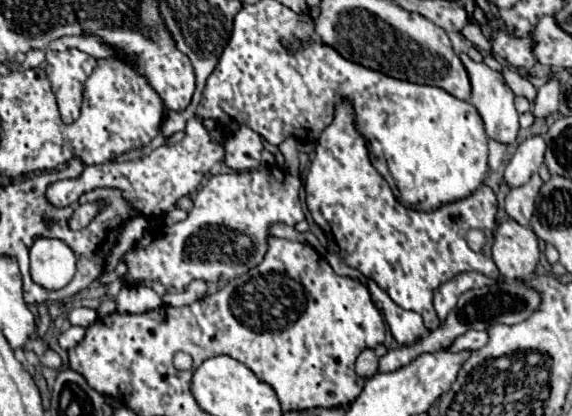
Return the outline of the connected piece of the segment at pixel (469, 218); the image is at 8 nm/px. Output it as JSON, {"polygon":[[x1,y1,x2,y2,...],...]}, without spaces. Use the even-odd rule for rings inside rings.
{"polygon":[[349,101,337,105,333,123,317,139,305,191,307,207,313,221,327,235,329,249,349,267,359,269,367,279,385,289,399,307,417,311,425,319,427,329,437,329,441,323,433,309,433,291,439,285,465,271,479,271,493,279,499,277,499,269,491,259,497,213,497,199,491,187,481,185,465,199,433,211,417,211,415,229,409,217,411,211,397,201,387,181,371,165,365,141,355,129,355,113],[469,229,481,229,487,237,479,253,471,251,465,241]]}

